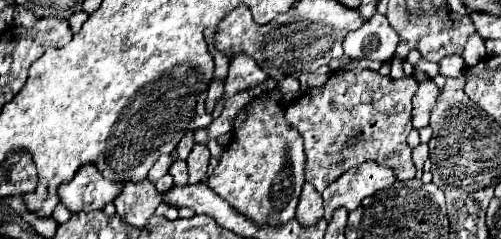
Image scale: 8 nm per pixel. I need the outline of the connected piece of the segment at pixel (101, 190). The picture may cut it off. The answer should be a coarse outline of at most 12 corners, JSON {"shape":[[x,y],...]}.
{"shape":[[80,166],[58,194],[70,212],[94,212],[120,194],[122,184]]}

